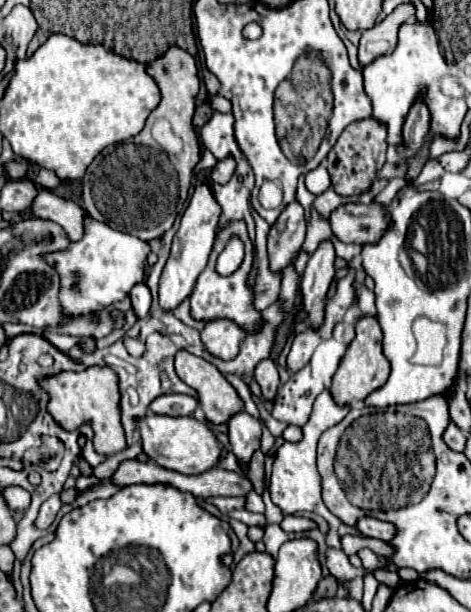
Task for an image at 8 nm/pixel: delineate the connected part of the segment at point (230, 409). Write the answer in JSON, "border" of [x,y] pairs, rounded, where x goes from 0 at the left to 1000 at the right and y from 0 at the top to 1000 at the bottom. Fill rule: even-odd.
{"border":[[[378,575],[369,601],[378,618],[420,641],[420,660],[446,690],[480,690],[514,670],[514,654],[454,595],[403,575]]]}

